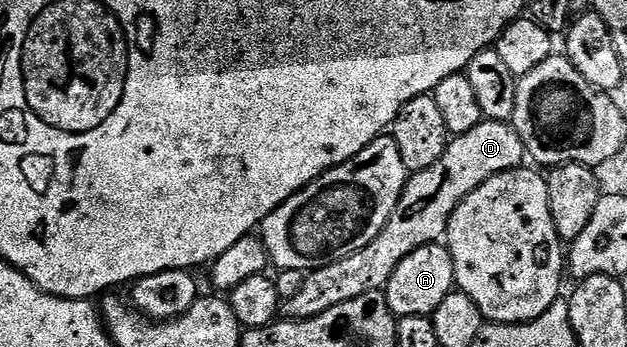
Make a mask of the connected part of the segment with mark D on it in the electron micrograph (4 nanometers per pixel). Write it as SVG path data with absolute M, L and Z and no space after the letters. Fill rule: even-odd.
M485 120L469 132L454 135L448 141L445 152L441 156L441 160L437 160L437 164L424 170L416 170L408 177L407 187L403 190L403 195L393 216L389 216L385 228L381 228L380 234L387 234L387 274L393 276L397 264L401 264L401 260L405 260L405 256L412 254L417 248L428 246L431 242L439 242L446 235L447 225L453 212L472 192L481 188L481 184L485 184L493 176L503 174L507 170L520 169L524 162L523 141L511 122Z

